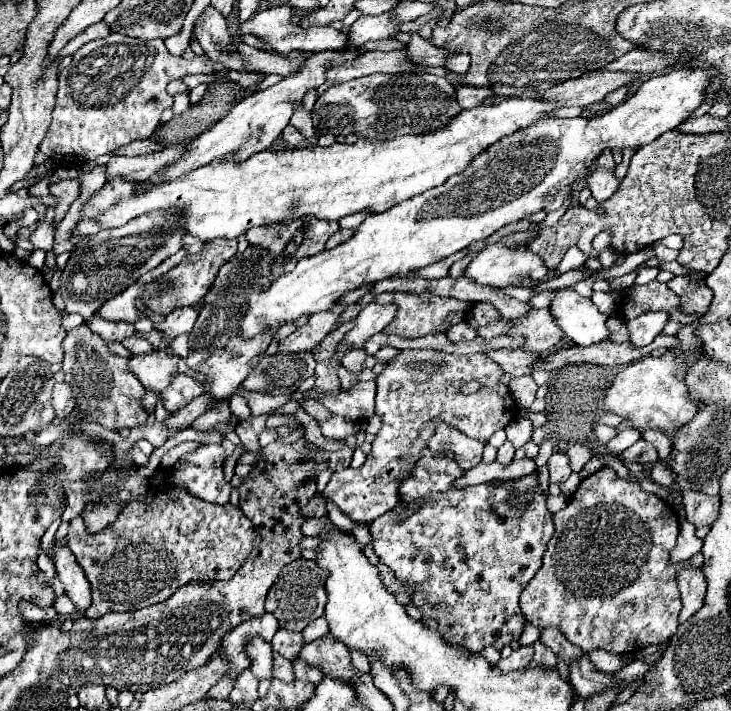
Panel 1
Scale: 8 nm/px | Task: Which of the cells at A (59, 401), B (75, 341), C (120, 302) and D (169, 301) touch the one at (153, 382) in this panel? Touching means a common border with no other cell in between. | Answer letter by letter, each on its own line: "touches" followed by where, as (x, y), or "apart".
A: apart
B: touches (136, 375)
C: apart
D: apart

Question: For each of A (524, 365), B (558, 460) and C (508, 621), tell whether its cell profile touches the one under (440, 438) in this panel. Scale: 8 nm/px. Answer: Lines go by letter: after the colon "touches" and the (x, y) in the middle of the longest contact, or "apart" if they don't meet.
A: apart
B: apart
C: touches (445, 452)

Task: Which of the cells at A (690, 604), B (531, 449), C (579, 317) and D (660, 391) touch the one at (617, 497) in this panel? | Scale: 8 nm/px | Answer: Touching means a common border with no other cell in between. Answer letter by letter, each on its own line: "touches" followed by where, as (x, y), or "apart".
A: touches (679, 593)
B: apart
C: apart
D: apart

